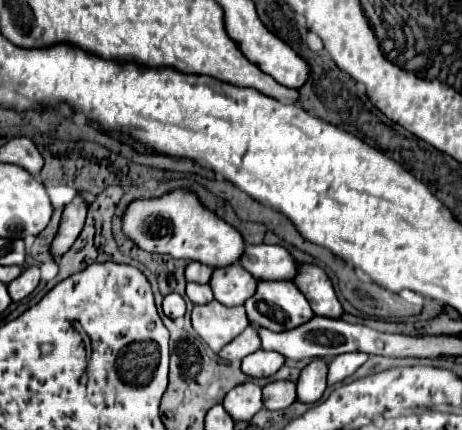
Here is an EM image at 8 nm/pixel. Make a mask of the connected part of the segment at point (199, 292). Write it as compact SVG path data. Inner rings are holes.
M187 283L187 297L193 303L209 303L213 301L213 291L209 285L201 285L201 283Z

